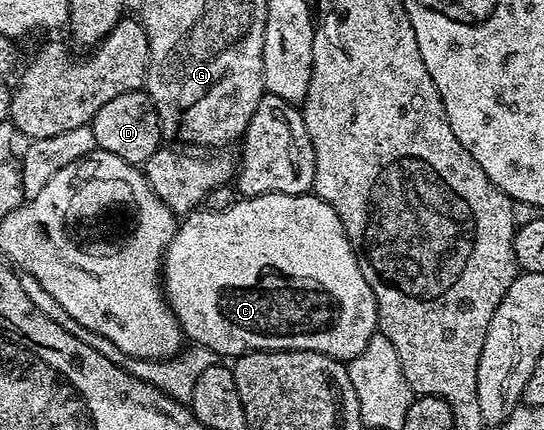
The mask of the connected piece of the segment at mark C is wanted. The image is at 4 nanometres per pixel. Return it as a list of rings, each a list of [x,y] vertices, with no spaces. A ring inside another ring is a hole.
[[[311,192],[309,194],[265,194],[264,196],[256,196],[255,198],[242,198],[235,201],[232,208],[227,210],[207,210],[199,208],[181,219],[178,231],[174,233],[174,239],[170,241],[170,247],[166,249],[164,259],[164,293],[169,301],[170,310],[178,318],[179,324],[182,325],[183,335],[191,343],[206,346],[213,354],[219,356],[241,356],[249,354],[252,350],[311,350],[312,352],[320,352],[329,358],[337,358],[339,360],[351,360],[358,354],[364,352],[367,344],[376,335],[378,330],[378,309],[376,308],[376,298],[372,296],[372,288],[368,288],[368,280],[364,280],[364,272],[360,272],[360,264],[358,258],[354,255],[352,244],[348,240],[348,236],[344,232],[344,224],[340,224],[340,216],[330,207],[323,198],[319,198],[317,194]]]

